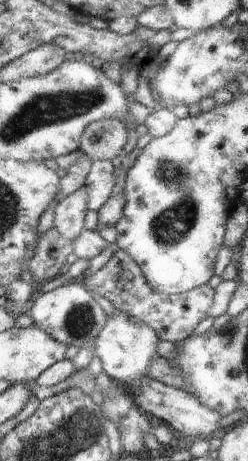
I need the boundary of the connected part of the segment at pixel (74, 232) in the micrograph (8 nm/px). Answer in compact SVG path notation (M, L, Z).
M86 182L70 195L60 200L55 210L52 228L63 237L76 239L82 232L88 208Z

